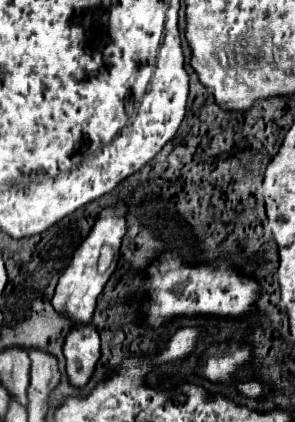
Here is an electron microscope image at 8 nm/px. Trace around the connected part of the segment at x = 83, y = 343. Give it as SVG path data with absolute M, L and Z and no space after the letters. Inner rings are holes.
M92 324L84 328L72 328L64 344L66 374L74 388L84 388L100 360L100 336Z

